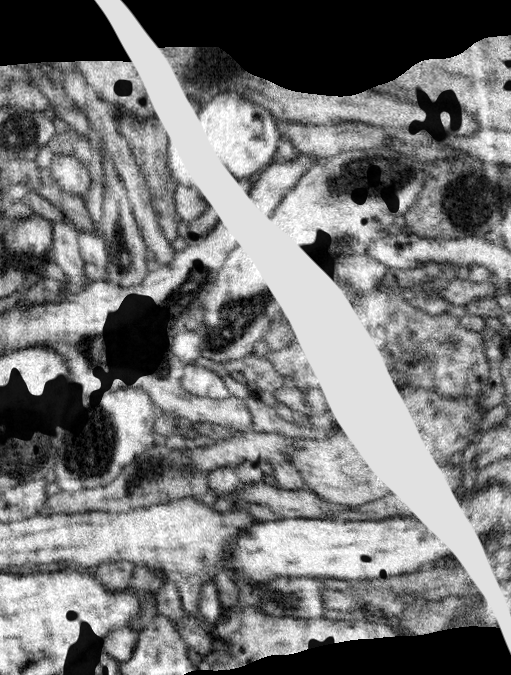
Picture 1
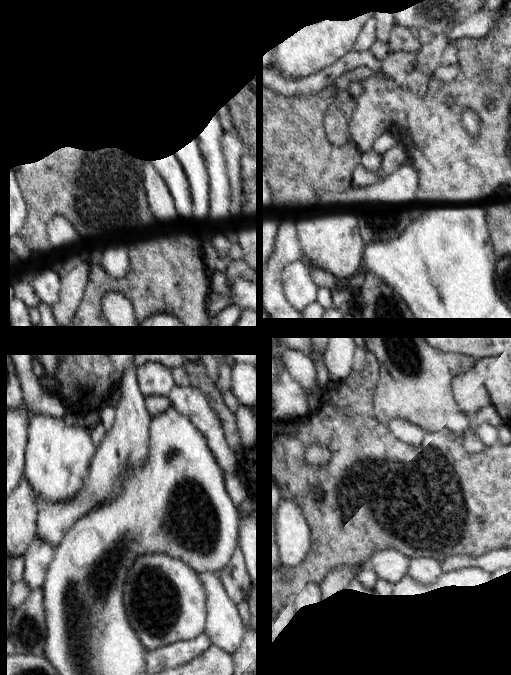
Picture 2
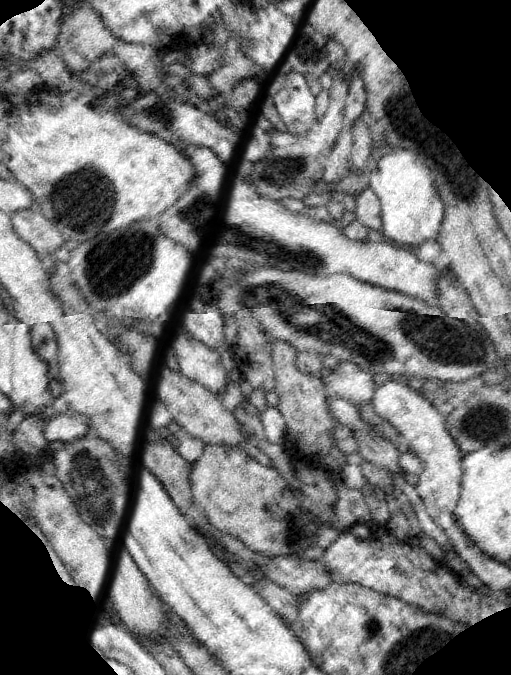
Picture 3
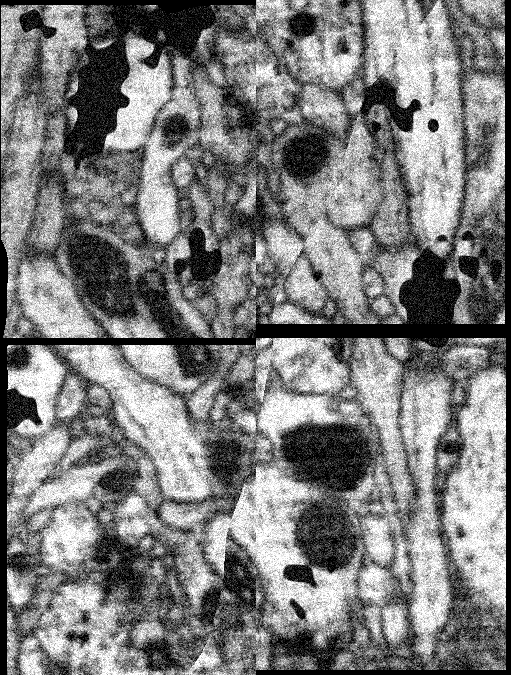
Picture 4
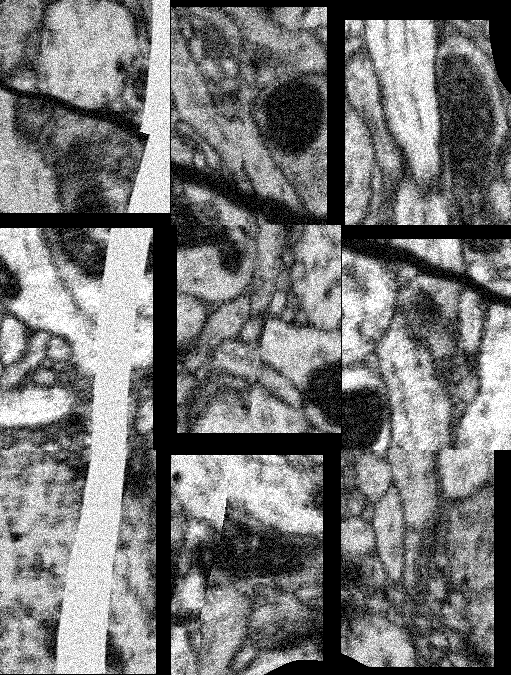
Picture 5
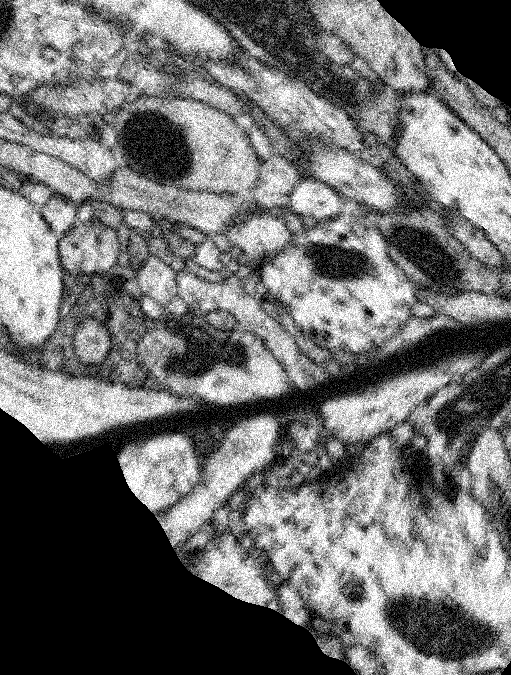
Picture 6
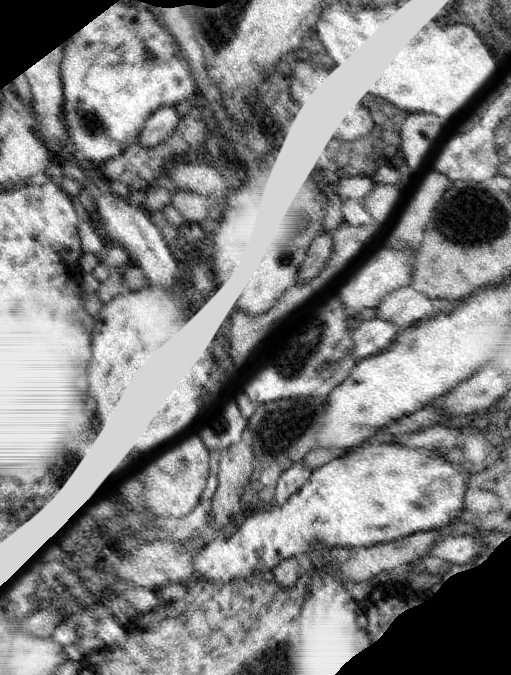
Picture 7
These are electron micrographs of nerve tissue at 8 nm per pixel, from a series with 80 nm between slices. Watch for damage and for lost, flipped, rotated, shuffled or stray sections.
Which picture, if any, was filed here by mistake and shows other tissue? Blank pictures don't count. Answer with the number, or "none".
2

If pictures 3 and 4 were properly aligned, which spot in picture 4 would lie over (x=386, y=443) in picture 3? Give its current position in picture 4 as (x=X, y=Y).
(x=188, y=196)

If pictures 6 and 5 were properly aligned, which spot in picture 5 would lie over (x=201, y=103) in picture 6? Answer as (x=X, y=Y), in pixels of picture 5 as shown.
(x=367, y=126)

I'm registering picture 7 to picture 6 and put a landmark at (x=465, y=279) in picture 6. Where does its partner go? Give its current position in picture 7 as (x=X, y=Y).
(x=273, y=448)

